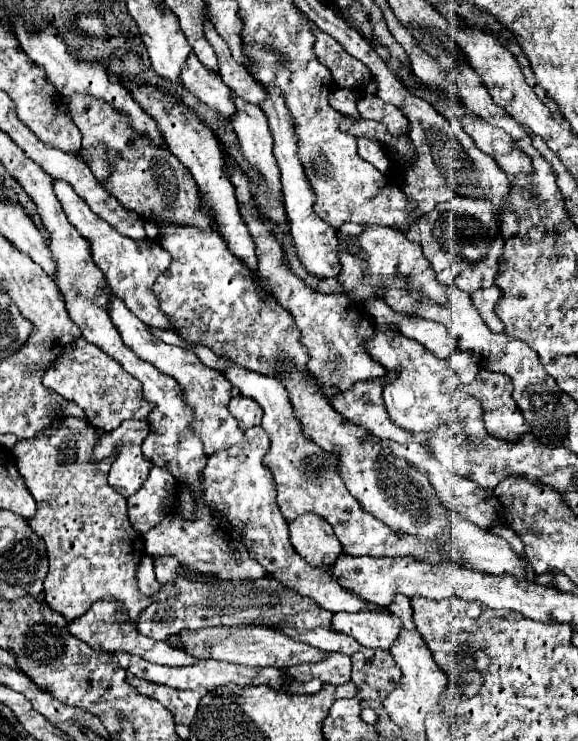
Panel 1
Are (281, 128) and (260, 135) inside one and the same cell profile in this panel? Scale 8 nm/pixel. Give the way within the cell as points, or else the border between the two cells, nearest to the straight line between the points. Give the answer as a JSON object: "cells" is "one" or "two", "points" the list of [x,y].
{"cells":"two","points":[[261,106],[261,109],[265,111],[269,129],[274,139],[273,153],[280,169],[282,194],[286,211]]}

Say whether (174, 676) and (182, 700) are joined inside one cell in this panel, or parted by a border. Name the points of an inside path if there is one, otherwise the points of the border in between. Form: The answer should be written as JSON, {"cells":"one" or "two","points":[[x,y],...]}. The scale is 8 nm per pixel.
{"cells":"two","points":[[127,671],[138,678],[145,679],[145,681],[166,685],[173,689],[195,690],[205,687],[208,690]]}

